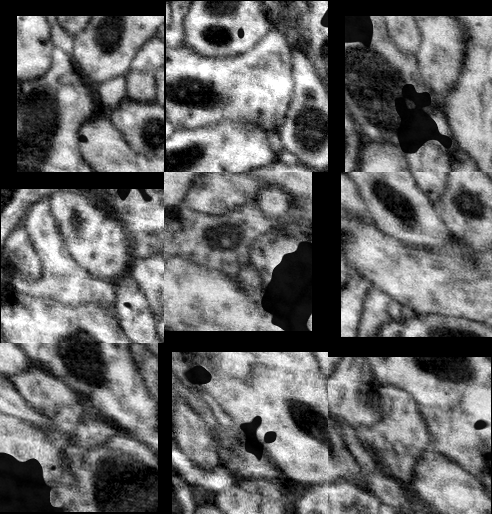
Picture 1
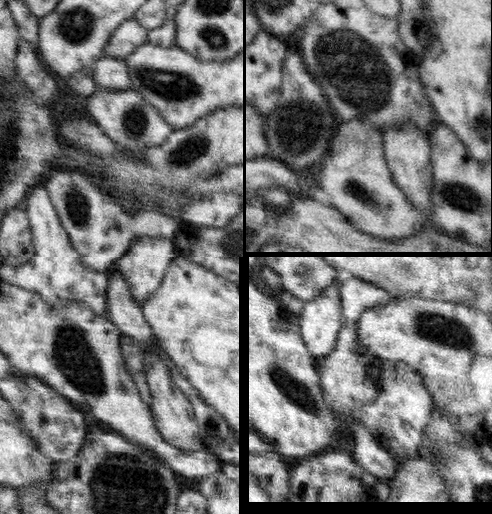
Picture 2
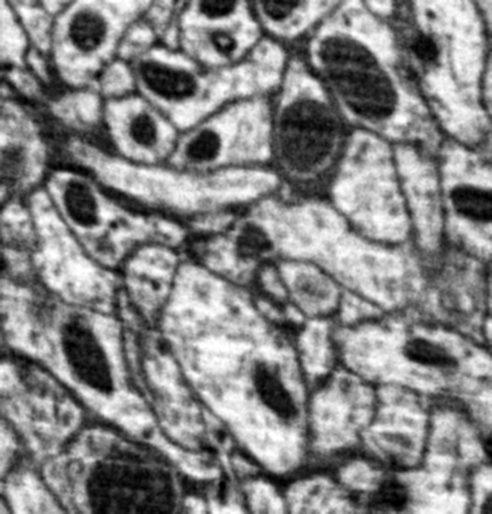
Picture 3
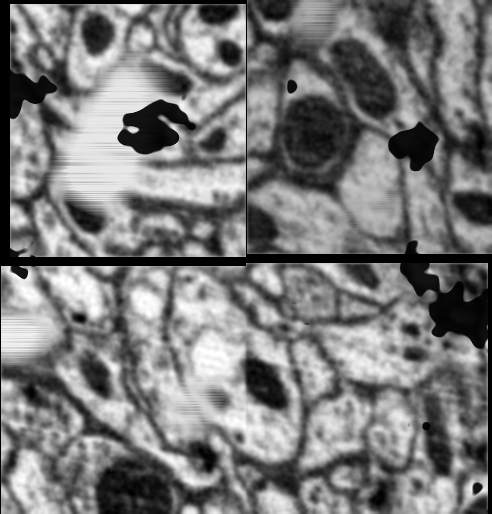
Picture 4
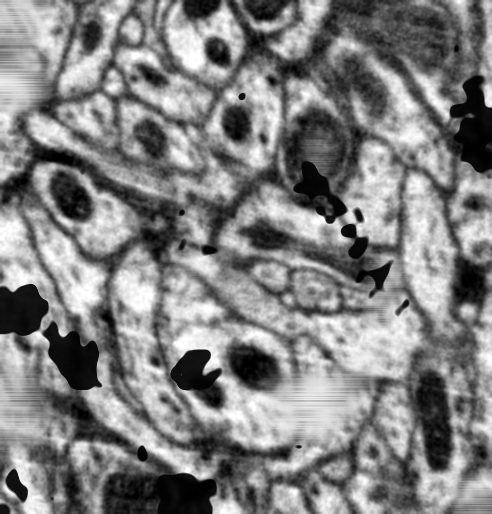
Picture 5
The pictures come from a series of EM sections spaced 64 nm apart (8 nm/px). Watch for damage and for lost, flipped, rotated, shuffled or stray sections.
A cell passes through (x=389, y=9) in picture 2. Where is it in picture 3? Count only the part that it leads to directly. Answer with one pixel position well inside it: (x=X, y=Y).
(x=381, y=3)

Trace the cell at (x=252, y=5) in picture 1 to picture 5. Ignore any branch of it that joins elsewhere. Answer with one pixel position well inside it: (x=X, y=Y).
(x=202, y=32)

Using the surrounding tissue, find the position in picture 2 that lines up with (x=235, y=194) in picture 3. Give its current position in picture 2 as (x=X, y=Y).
(x=228, y=188)

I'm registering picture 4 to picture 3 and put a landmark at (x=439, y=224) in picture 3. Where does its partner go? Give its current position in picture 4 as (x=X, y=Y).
(x=441, y=227)

